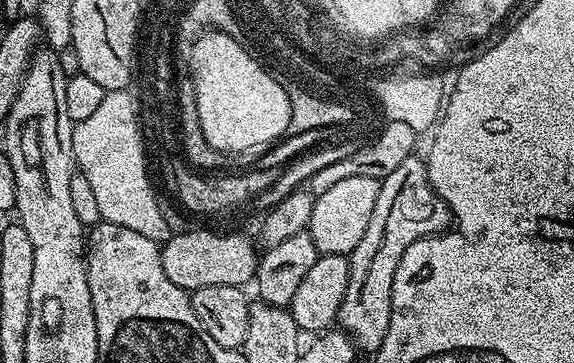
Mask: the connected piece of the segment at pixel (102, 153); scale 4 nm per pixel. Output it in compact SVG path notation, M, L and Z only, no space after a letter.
M115 89L106 92L105 105L107 112L99 113L94 120L80 122L79 127L73 130L76 168L91 183L91 191L97 193L99 211L104 220L131 227L131 231L139 231L139 235L147 235L147 239L164 243L171 236L171 228L168 219L161 214L162 202L151 203L149 185L140 162L137 99L132 97L128 89Z

